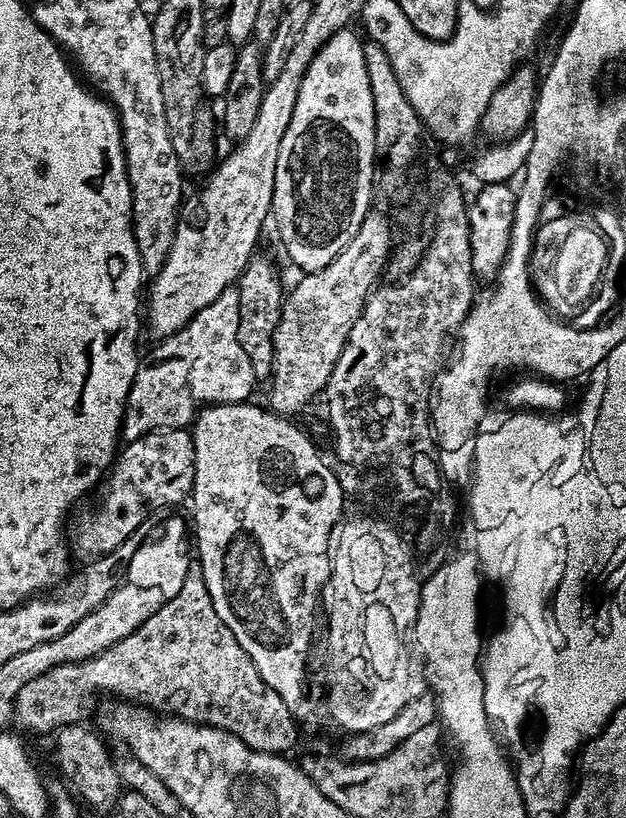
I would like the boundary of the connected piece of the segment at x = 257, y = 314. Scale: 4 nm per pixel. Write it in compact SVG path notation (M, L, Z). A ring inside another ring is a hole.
M253 255L238 281L238 342L242 342L242 350L246 350L246 358L250 358L250 366L254 366L257 381L268 382L272 378L274 366L274 332L279 324L280 311L283 310L286 288L280 285L279 270L266 257L260 255Z

